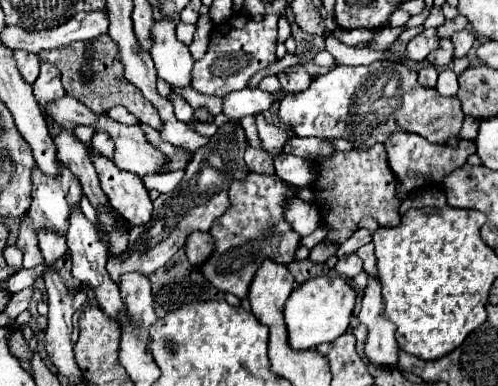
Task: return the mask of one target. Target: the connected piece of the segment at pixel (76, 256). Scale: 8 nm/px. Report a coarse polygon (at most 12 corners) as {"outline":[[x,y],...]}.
{"outline":[[80,207],[68,219],[72,275],[118,321],[126,311],[106,271],[108,249]]}

